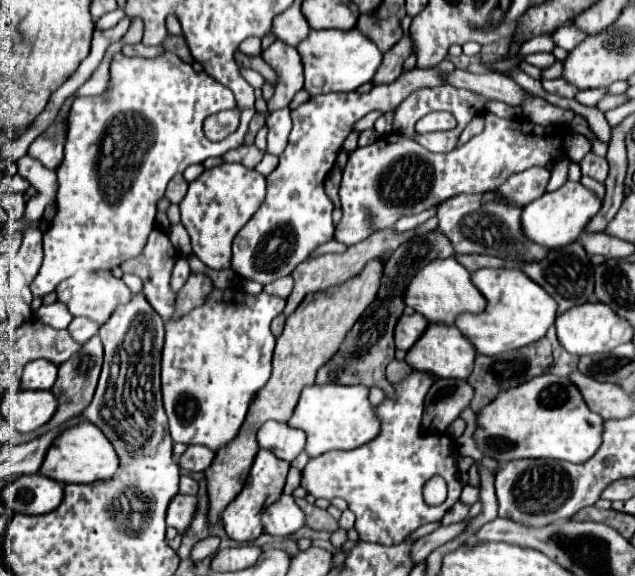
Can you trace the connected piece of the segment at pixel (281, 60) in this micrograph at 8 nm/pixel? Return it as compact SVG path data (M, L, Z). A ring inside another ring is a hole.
M277 40L262 52L265 62L269 62L279 74L279 82L275 88L275 98L269 102L269 112L289 106L293 96L304 86L304 70L301 56L293 46Z

